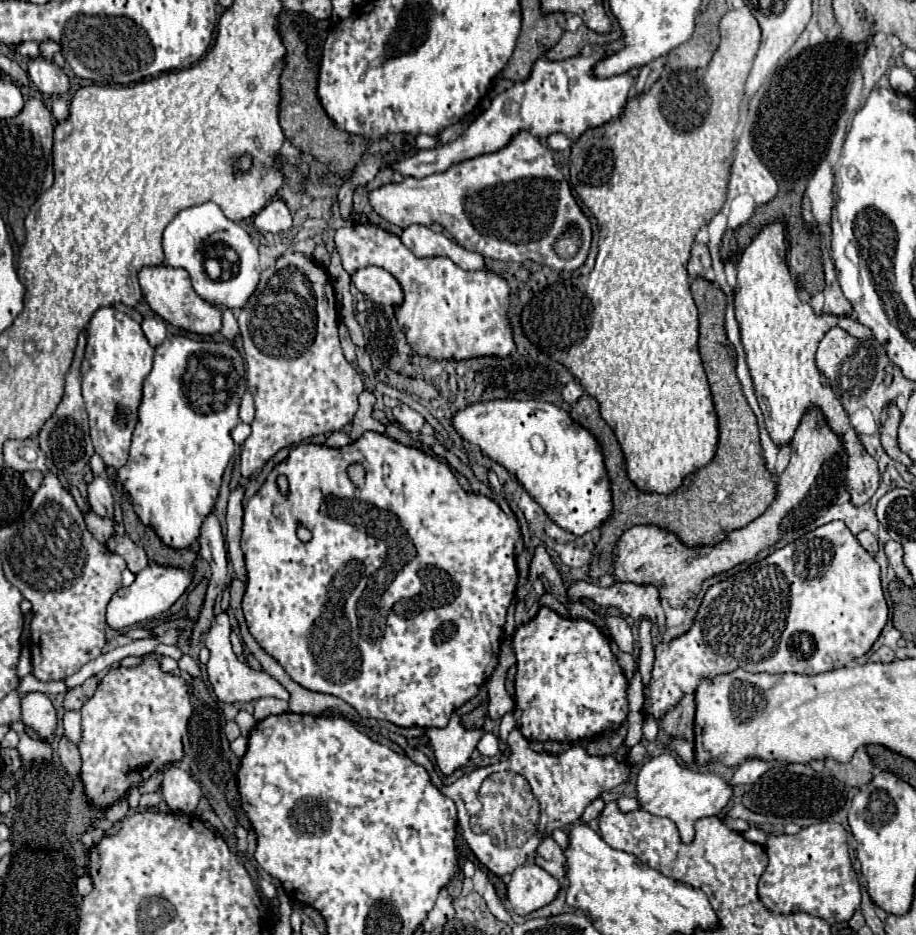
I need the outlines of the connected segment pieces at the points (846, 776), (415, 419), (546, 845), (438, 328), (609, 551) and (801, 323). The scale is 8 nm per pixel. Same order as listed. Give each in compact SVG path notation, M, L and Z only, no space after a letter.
M859 748L851 762L837 764L835 760L825 760L825 768L843 784L849 786L865 786L873 778L873 764L865 752L865 748Z
M399 404L397 408L393 408L393 416L409 432L419 432L421 426L425 424L425 418L419 412L415 412L413 408L409 408L407 404Z
M543 838L543 842L537 848L537 856L533 858L537 866L545 868L551 876L555 876L557 880L561 880L563 890L567 890L567 868L565 868L565 854L563 850L557 846L557 842L553 838Z
M373 224L339 228L335 246L349 274L361 266L379 266L399 282L403 301L394 307L395 317L409 346L419 356L433 360L469 360L483 356L507 358L515 352L509 326L511 286L503 276L487 270L467 272L445 256L417 258L399 236Z
M695 278L691 284L691 292L699 308L699 352L713 392L719 428L725 428L725 438L723 436L719 438L715 458L701 470L689 474L675 492L671 494L645 492L629 480L621 446L613 430L601 418L599 402L593 396L583 394L573 404L571 418L577 424L585 426L597 438L603 450L613 490L613 514L601 526L601 540L595 550L595 558L601 564L591 564L593 576L601 576L611 570L613 550L619 536L637 524L665 526L667 530L675 532L681 538L681 542L685 542L687 546L713 546L721 542L729 532L761 516L775 498L777 478L765 468L757 418L743 396L741 382L735 374L735 364L737 364L735 348L725 336L725 294L721 288L717 288L713 282L705 278Z
M775 220L763 226L761 232L751 240L737 266L735 314L747 352L747 364L755 382L755 394L765 416L765 426L775 444L791 442L793 430L809 406L821 408L829 426L833 426L833 430L841 436L849 454L847 486L851 502L855 506L863 506L871 500L879 486L879 468L875 458L863 448L857 432L851 428L841 400L835 396L831 386L825 386L827 378L815 366L815 350L829 328L839 326L859 340L869 339L871 330L851 316L815 314L809 302L799 300L797 284L789 274L785 254L785 224Z

